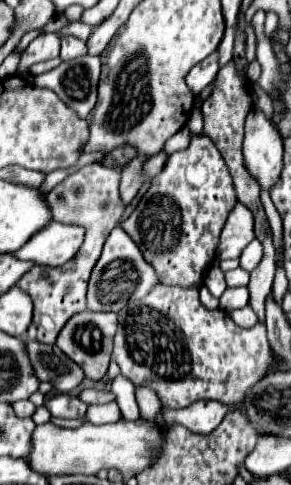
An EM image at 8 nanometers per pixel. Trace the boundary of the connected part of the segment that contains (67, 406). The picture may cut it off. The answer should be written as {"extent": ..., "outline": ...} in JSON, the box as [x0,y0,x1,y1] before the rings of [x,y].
{"extent":[45,394,87,418],"outline":[[[55,394],[47,400],[45,404],[51,412],[51,416],[55,418],[83,418],[87,412],[87,406],[83,400],[79,400],[77,396],[69,396],[69,394]]]}

